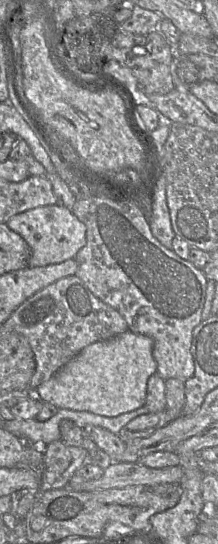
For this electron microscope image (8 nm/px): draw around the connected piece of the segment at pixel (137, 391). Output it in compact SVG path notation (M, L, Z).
M130 330L111 339L92 343L86 346L84 349L82 349L74 358L72 358L66 365L64 365L59 371L57 371L49 380L40 384L34 390L34 396L37 397L42 402L48 402L53 404L58 409L87 411L106 417L116 417L121 414L134 411L145 405L148 379L151 375L157 373L157 363L153 357L153 346L154 341L151 337L143 334L134 333Z

